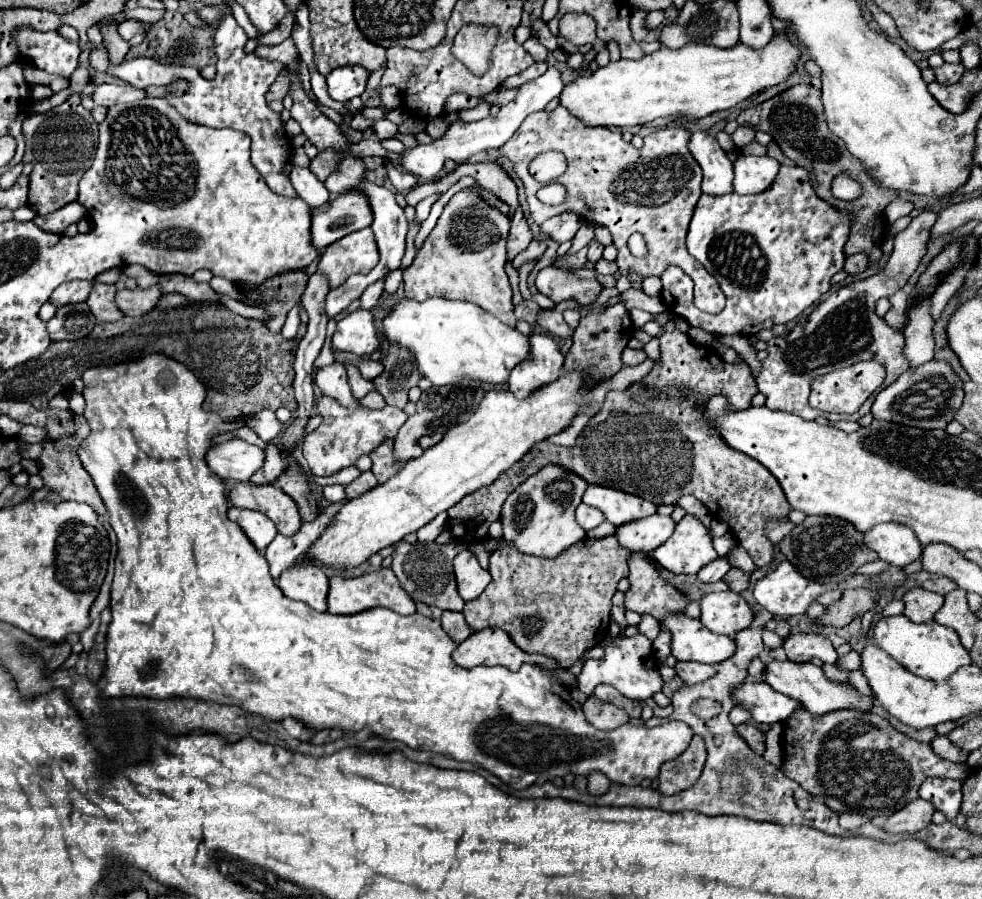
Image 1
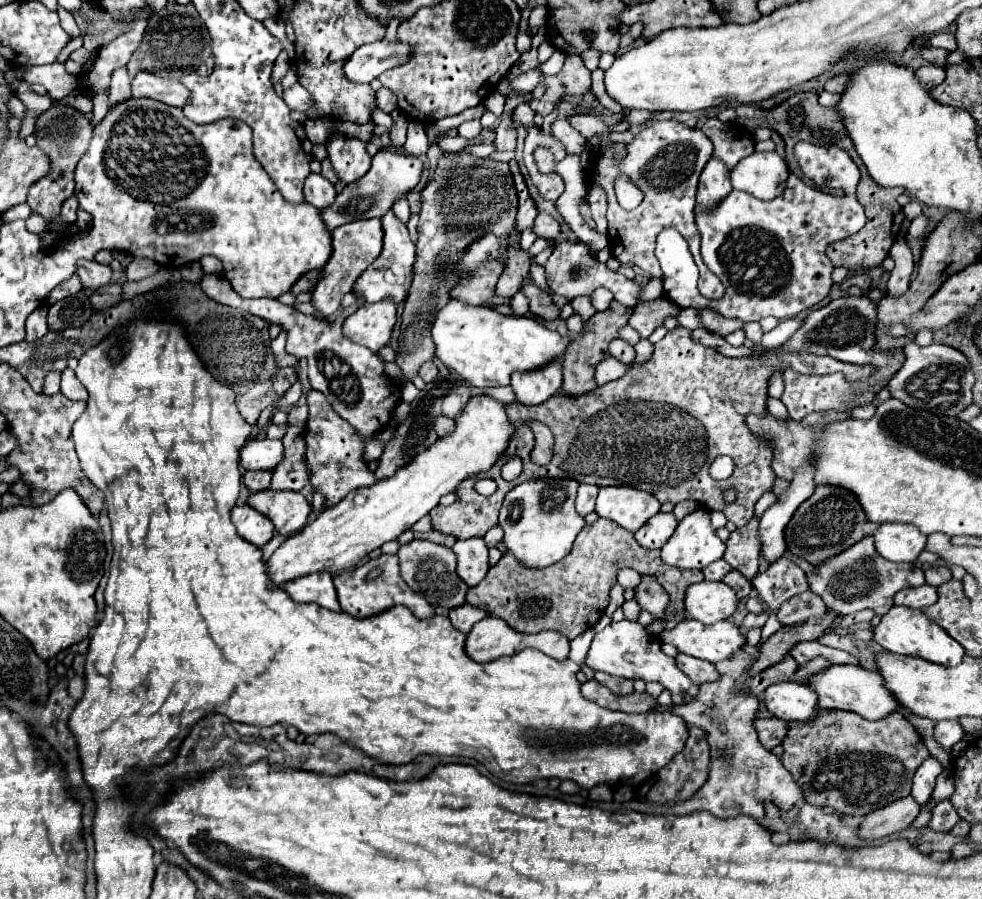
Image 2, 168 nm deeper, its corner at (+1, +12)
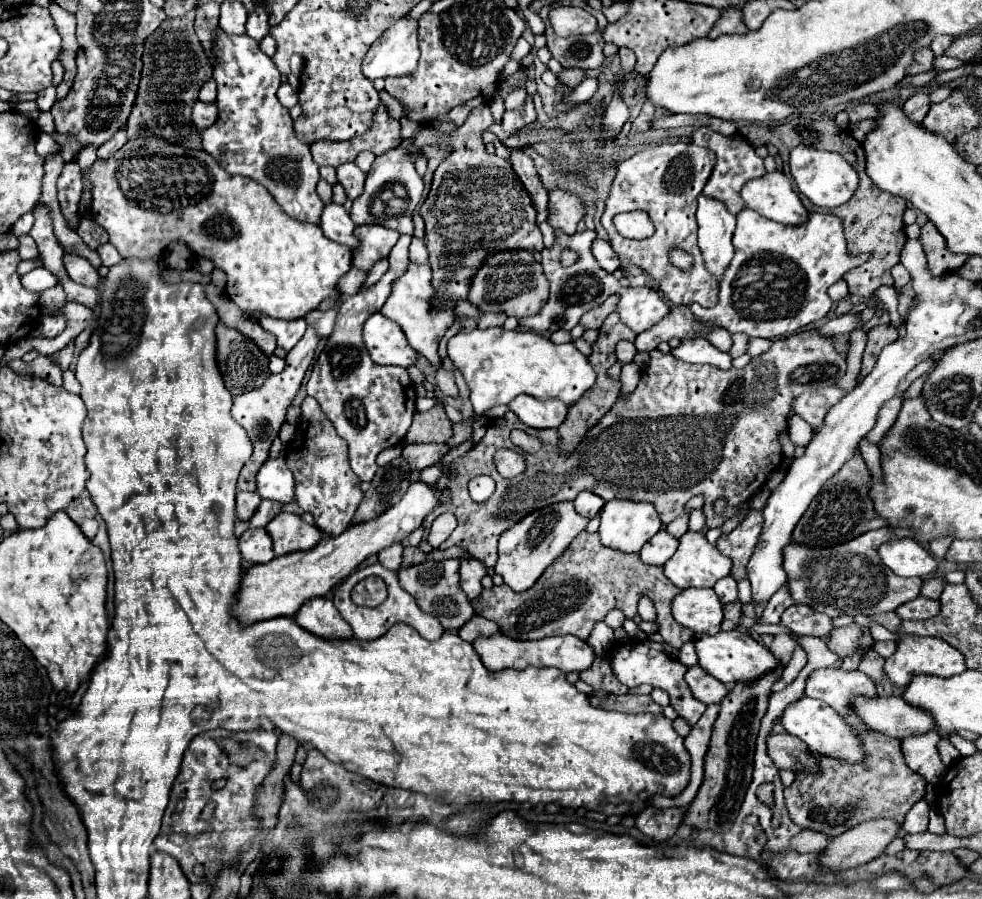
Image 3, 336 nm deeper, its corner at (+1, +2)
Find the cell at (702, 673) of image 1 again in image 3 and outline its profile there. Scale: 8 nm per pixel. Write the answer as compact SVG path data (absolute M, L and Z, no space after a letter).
M692 666L686 672L686 682L694 694L704 704L718 704L728 692L722 682L718 682L714 676L706 674L700 666Z

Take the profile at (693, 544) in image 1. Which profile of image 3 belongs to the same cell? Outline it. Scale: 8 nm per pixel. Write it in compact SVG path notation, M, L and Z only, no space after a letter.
M686 532L664 572L674 586L684 590L690 586L712 588L720 578L730 576L730 568L730 558L722 556L702 532Z

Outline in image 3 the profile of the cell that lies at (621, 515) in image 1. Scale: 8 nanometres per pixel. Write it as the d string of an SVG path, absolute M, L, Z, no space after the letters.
M606 502L600 520L598 534L602 544L628 554L638 554L662 526L650 502Z

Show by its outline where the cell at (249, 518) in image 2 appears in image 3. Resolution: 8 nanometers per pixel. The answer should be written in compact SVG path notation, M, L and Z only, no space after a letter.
M258 528L258 530L246 530L240 540L238 540L238 546L240 546L240 554L246 562L252 562L252 564L262 564L262 562L270 562L274 558L274 552L272 552L272 538L268 536L268 532L264 528Z

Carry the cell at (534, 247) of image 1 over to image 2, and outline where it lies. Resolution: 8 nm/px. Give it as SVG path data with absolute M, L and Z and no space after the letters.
M546 212L538 214L538 218L534 220L534 234L538 238L556 238L558 232L558 222L552 216L548 216Z

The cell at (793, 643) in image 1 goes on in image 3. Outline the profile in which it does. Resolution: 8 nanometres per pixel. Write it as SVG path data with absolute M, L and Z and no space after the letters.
M822 668L810 674L806 682L806 696L824 700L830 708L834 708L852 728L860 734L866 734L870 728L854 714L854 698L878 698L874 682L860 672L844 672L842 668Z

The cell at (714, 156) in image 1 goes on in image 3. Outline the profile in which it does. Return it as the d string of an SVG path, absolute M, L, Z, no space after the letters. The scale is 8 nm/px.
M702 194L698 198L698 212L696 212L696 216L698 216L698 246L702 250L704 266L716 278L716 282L720 282L722 274L726 272L726 266L734 258L732 232L734 232L734 226L736 226L736 218L726 210L726 206L722 206L722 202L718 202L714 198L706 198Z

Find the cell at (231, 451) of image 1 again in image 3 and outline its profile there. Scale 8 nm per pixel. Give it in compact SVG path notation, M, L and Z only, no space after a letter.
M270 458L268 462L264 462L262 470L256 476L258 482L258 494L264 500L272 500L272 502L282 502L282 504L290 504L296 502L294 498L294 478L292 472L286 468L284 458Z

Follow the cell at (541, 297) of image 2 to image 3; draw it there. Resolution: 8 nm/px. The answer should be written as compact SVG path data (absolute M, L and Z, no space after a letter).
M500 250L498 254L492 254L490 262L486 262L486 266L482 266L478 274L474 274L474 282L470 282L468 294L468 302L472 302L480 312L504 312L506 316L514 316L518 320L538 314L540 308L546 304L546 300L548 300L548 280L542 272L540 262L536 262L528 250Z

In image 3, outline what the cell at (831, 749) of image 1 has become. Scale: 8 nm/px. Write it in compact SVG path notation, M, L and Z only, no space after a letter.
M878 732L860 736L868 758L860 764L844 764L832 758L814 754L820 760L820 774L796 774L792 786L784 790L788 816L800 828L816 830L826 836L838 836L860 822L874 818L890 818L898 824L904 822L906 812L922 800L926 782L920 774L912 772L902 756L900 740L888 738Z

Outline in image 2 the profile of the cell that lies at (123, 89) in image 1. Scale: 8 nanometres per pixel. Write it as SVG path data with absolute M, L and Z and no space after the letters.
M138 72L130 84L134 98L152 98L170 106L182 108L190 92L174 78L162 78L150 72Z

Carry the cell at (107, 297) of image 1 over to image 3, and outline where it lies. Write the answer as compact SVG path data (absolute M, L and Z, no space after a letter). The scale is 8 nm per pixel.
M64 254L64 266L66 266L66 272L68 276L78 282L78 284L84 284L84 286L98 286L98 272L96 268L82 256L76 256L76 254Z

